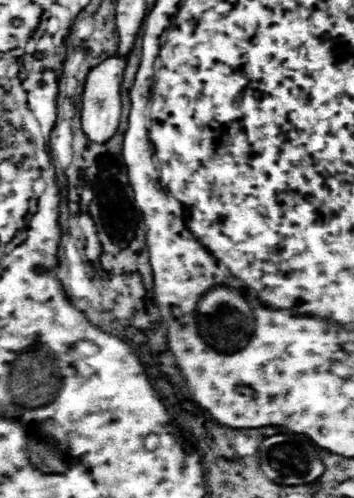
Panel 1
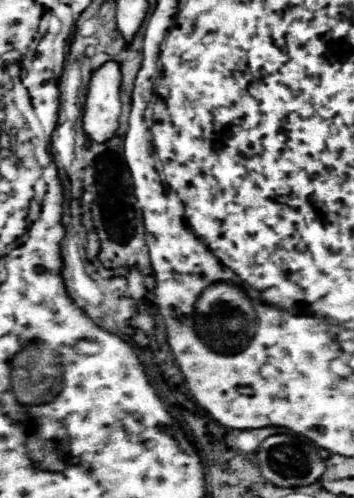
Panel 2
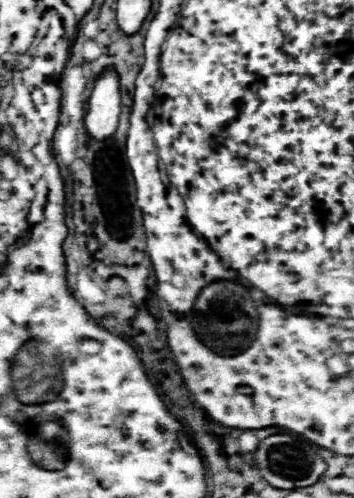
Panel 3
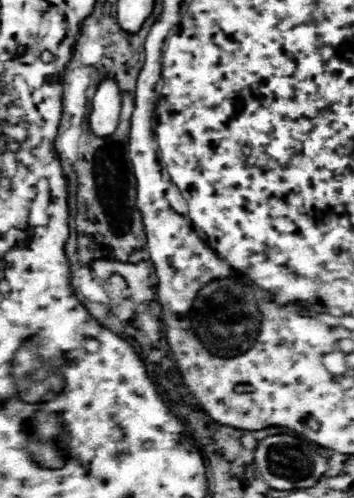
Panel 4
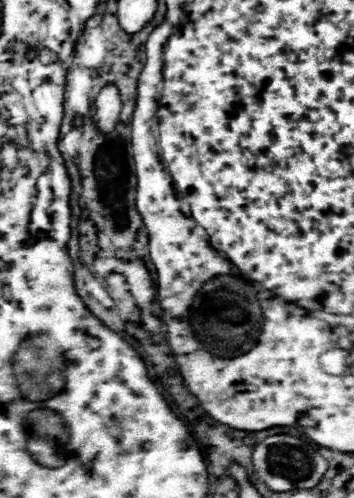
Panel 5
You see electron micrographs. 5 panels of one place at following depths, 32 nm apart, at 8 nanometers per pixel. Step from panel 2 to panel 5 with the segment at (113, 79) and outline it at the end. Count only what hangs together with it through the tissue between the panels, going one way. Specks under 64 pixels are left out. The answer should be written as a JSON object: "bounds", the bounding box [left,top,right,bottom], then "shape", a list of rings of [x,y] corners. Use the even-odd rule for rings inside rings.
{"bounds":[92,84,122,134],"shape":[[[106,84],[98,92],[94,106],[96,106],[96,112],[92,116],[92,122],[94,122],[96,130],[102,134],[112,132],[118,124],[118,116],[120,116],[120,108],[122,108],[118,88],[114,84]]]}

